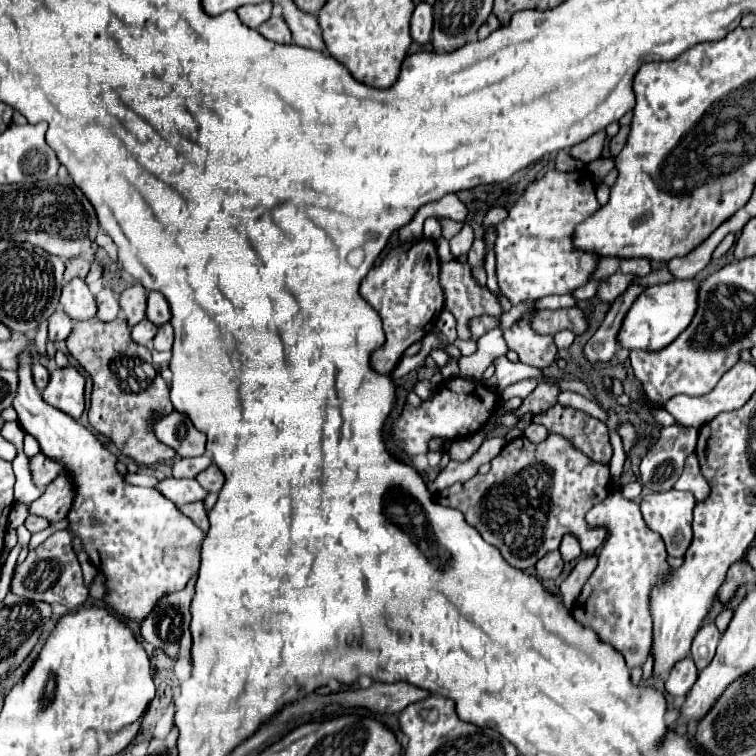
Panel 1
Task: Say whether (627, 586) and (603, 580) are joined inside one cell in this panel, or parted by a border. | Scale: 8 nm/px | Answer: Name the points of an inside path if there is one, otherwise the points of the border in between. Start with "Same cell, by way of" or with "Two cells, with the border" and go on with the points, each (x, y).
Same cell, by way of (615, 579)

